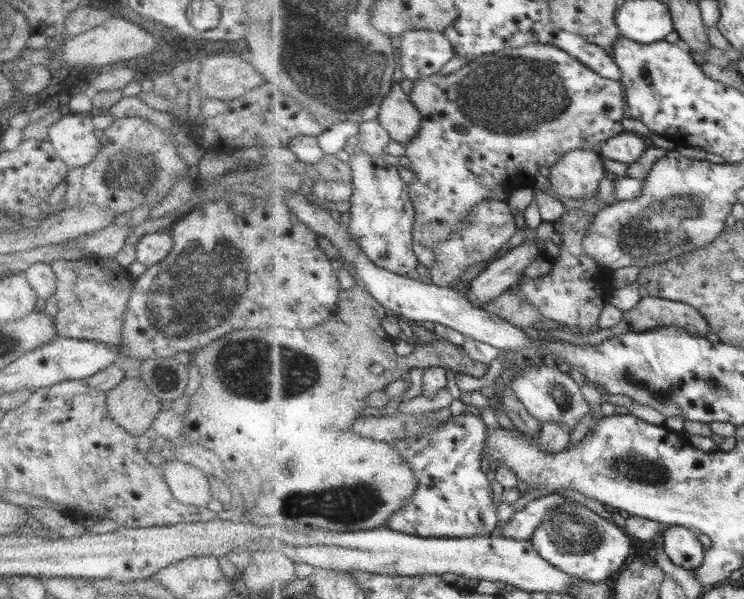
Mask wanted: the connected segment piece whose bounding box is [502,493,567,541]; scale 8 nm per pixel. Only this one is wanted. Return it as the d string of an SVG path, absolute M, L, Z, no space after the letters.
M558 493L550 494L530 502L521 512L517 512L503 527L503 538L520 541L533 541L533 536L538 531L538 527L543 523L544 518L551 514L552 510L557 510L560 506L565 506L567 499Z

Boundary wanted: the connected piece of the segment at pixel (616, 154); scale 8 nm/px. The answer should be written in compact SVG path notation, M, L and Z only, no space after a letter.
M625 131L606 143L600 149L600 154L604 158L632 165L643 158L650 146L648 138Z

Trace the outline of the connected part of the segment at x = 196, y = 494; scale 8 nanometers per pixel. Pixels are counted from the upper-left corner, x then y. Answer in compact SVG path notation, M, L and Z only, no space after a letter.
M176 459L164 463L160 468L177 502L203 508L213 499L208 478L200 469Z

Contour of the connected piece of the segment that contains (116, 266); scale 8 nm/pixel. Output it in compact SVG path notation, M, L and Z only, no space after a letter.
M84 256L78 260L54 260L51 263L56 275L56 290L54 298L58 305L58 313L54 318L56 334L61 337L76 338L78 340L96 340L110 346L122 343L122 325L126 314L126 306L131 298L133 276L124 265L120 265L114 257Z

